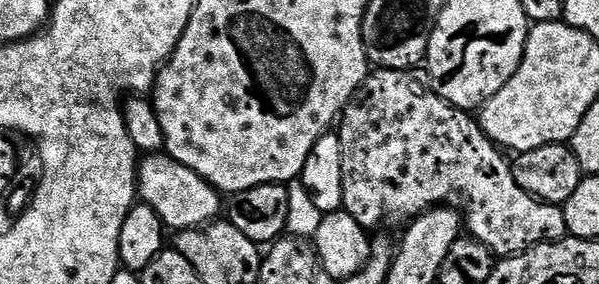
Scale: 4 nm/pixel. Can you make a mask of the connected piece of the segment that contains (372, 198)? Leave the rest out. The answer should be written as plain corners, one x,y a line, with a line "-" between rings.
372,69
368,73
363,85
360,86
357,93
349,100
349,104
344,108
341,117
337,122
337,133
341,140
341,176
343,177
343,209
357,224
361,224
363,229
371,232
374,226
383,226
386,222
410,223
412,220
424,214
426,210
432,209
440,204
450,203
451,197
456,194
463,198
461,205
461,214
465,219
465,230
470,237
477,239
481,244
485,244
491,249
492,254
500,259
511,257
512,254
523,254
530,250
532,246
539,246
543,242
560,242
562,238
568,237
565,216
562,206
555,206
551,202
543,202
540,198
535,198
517,180
511,171
512,163
506,162
504,151
496,147
495,143
483,135
483,129
478,121
468,111
458,110
453,104
449,104
437,92
433,92
430,85
422,77
418,78
415,70
380,70

